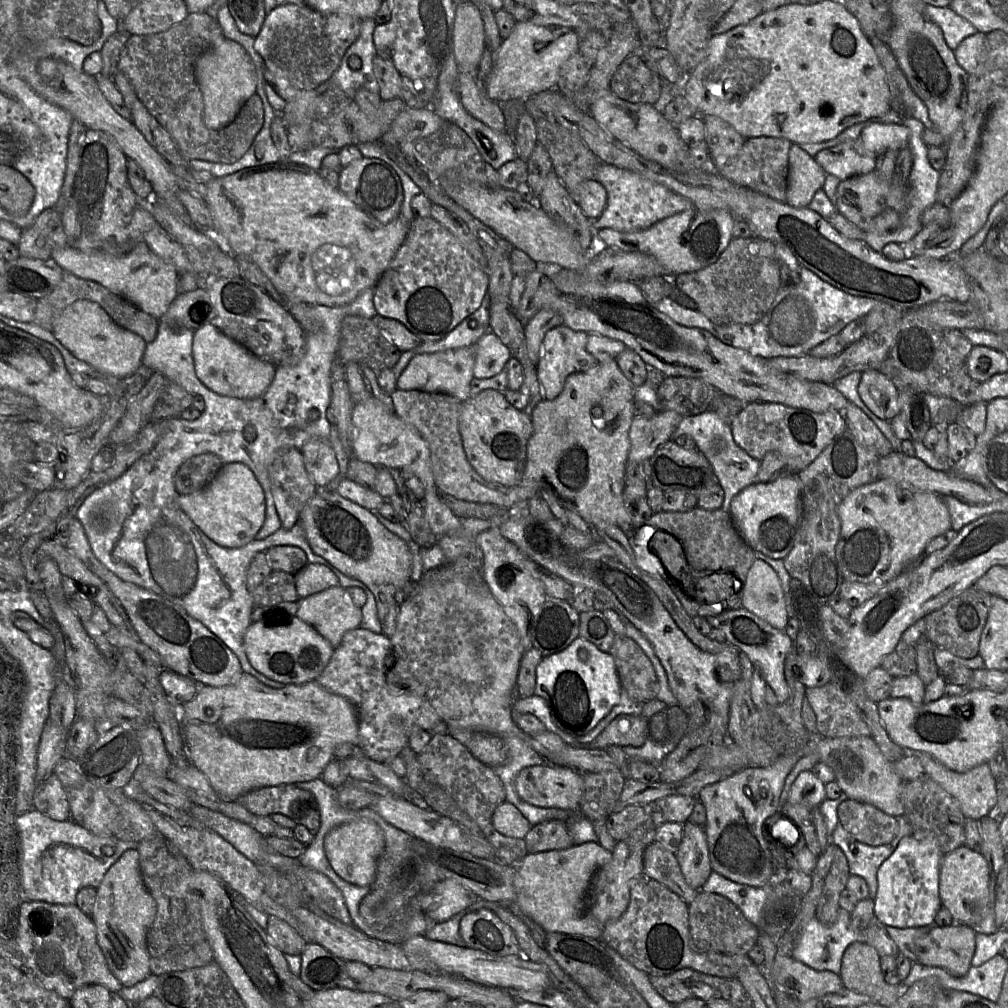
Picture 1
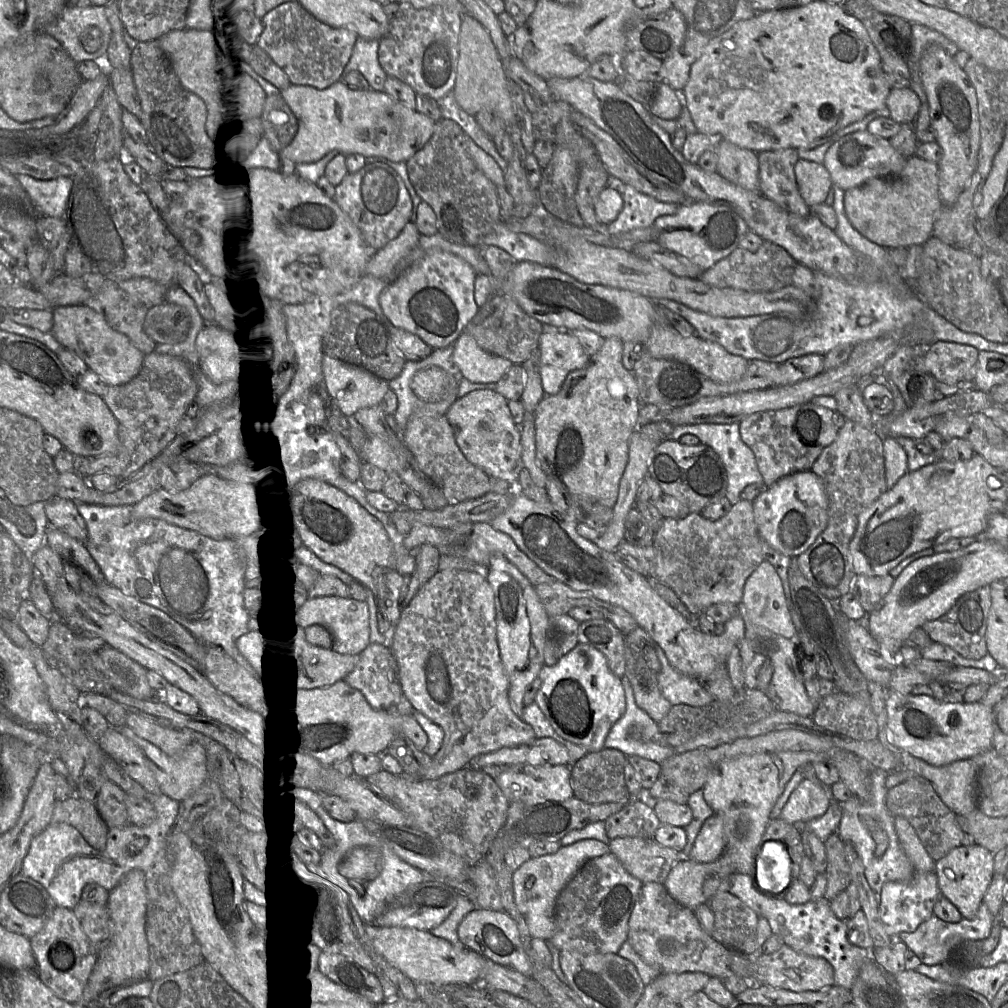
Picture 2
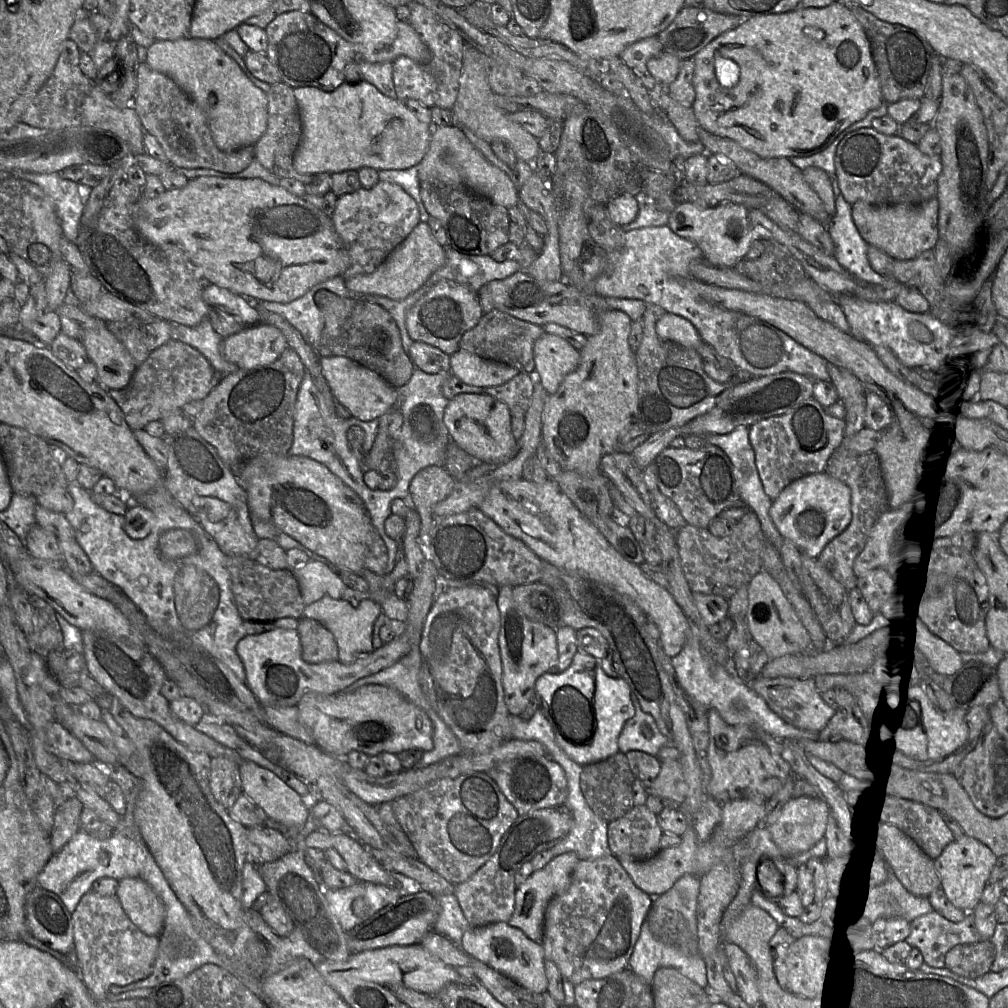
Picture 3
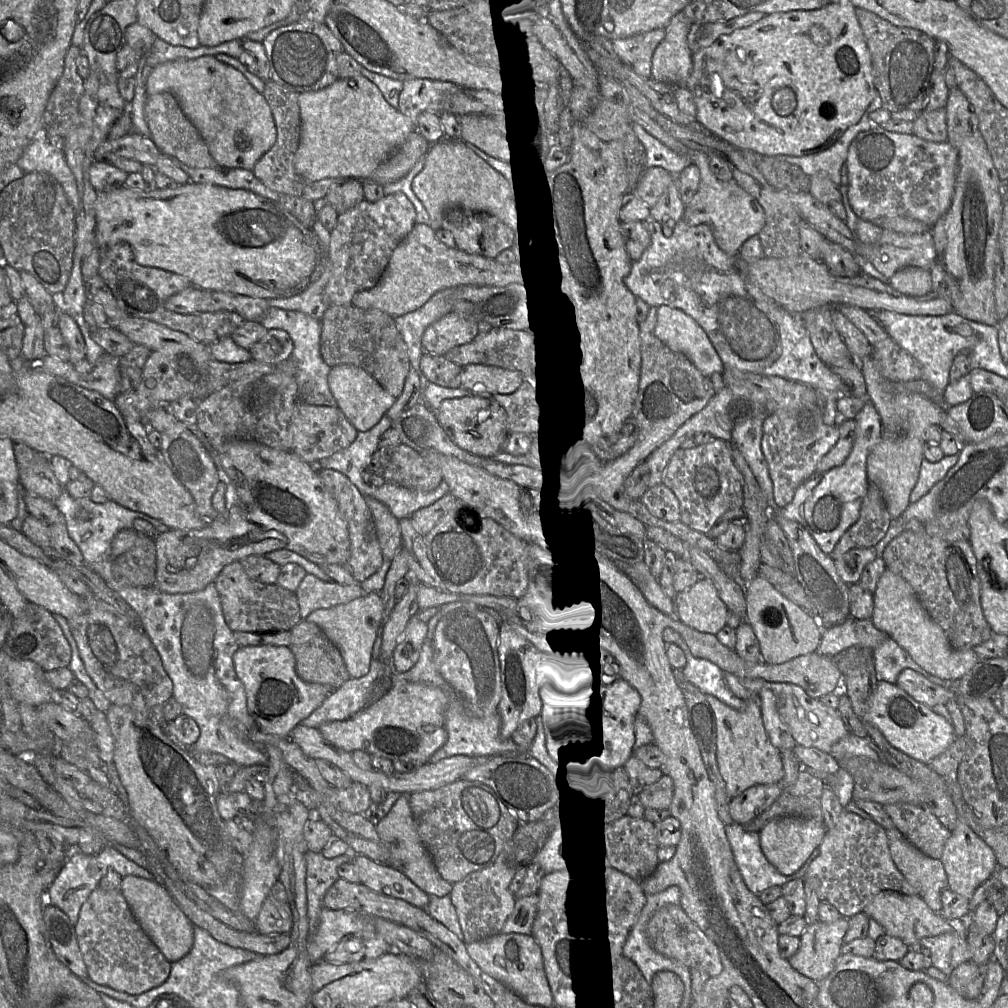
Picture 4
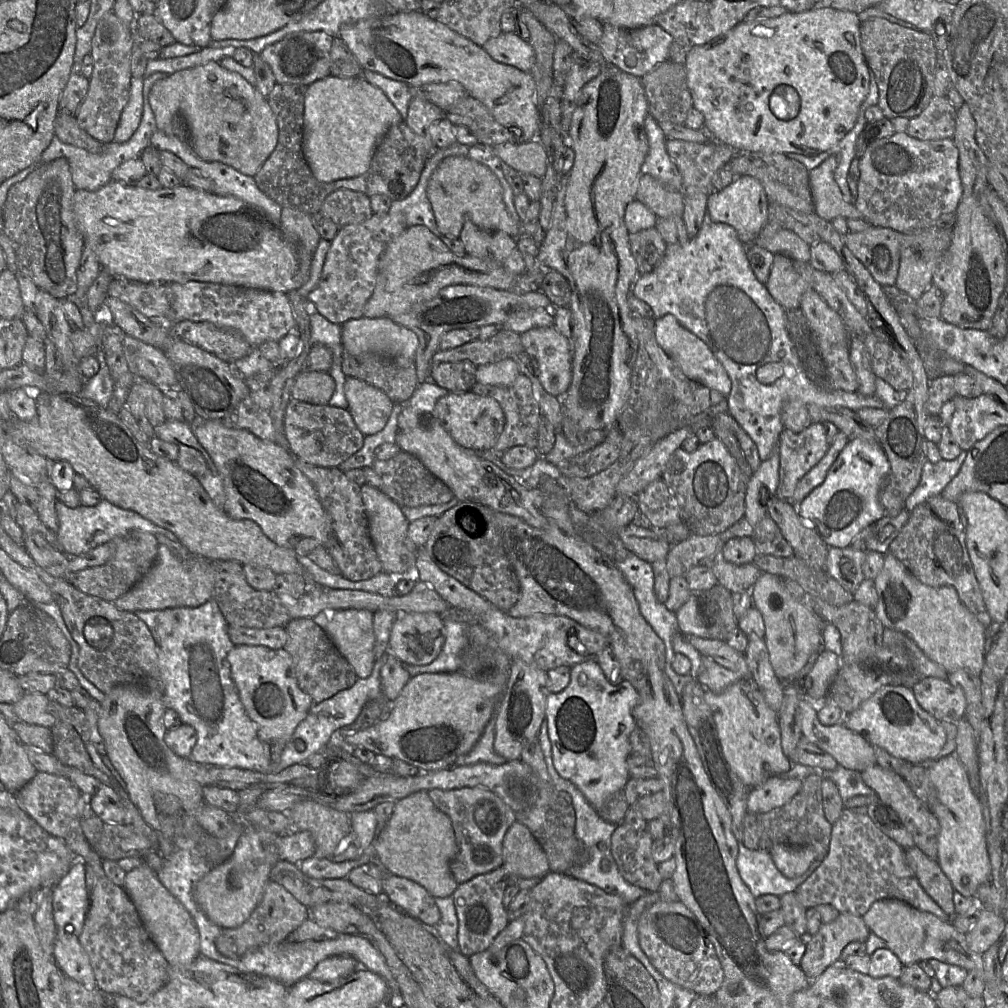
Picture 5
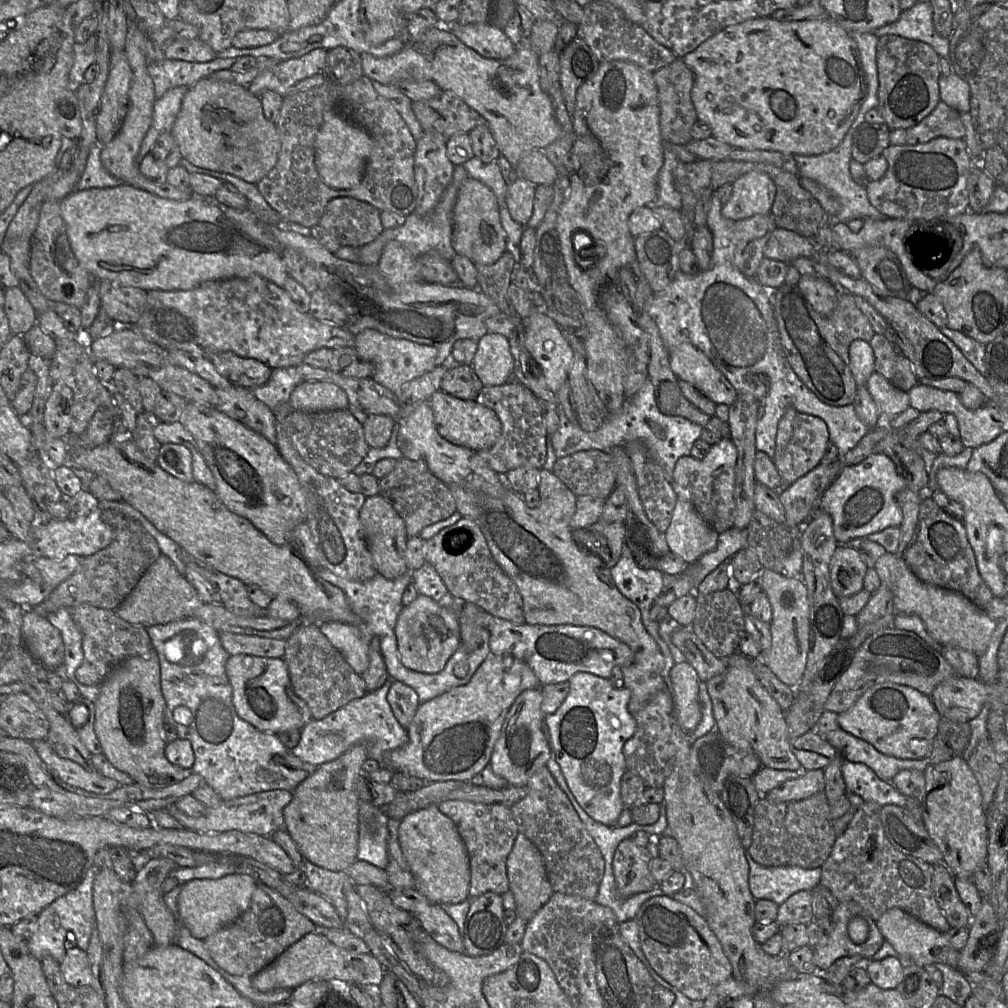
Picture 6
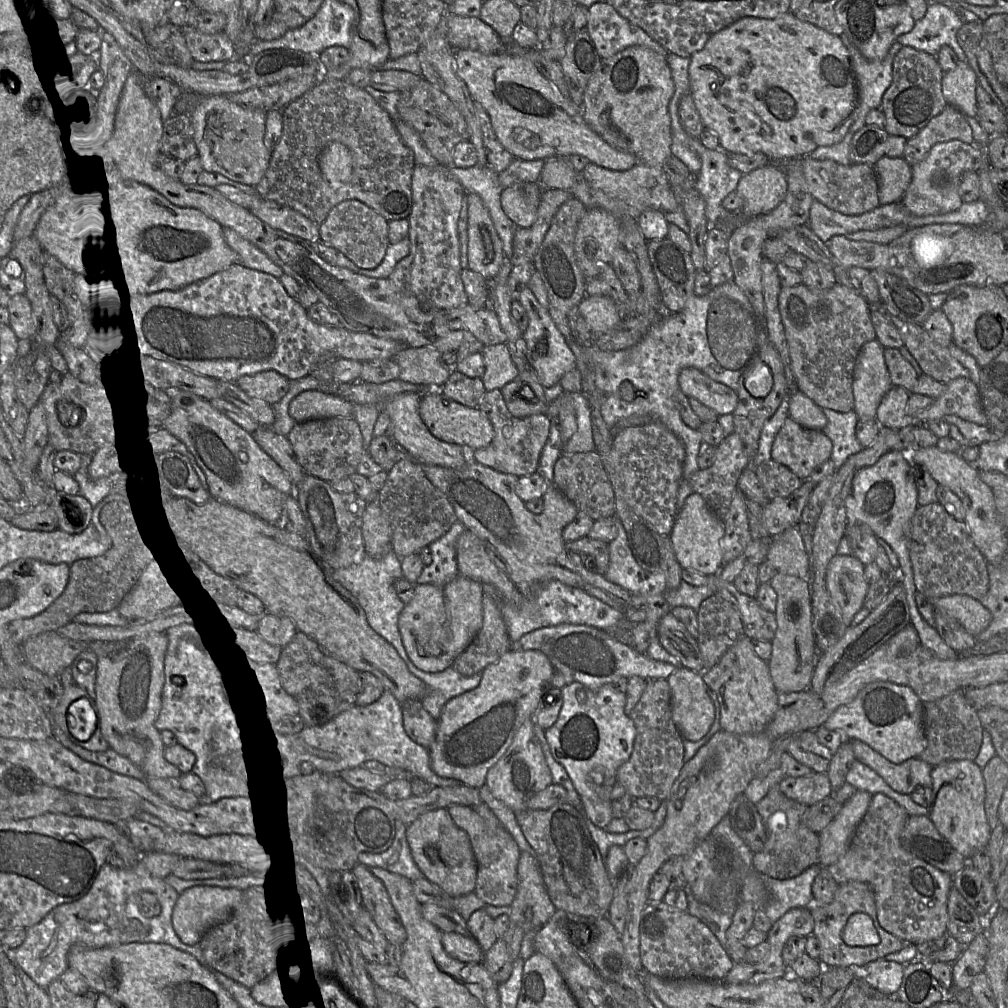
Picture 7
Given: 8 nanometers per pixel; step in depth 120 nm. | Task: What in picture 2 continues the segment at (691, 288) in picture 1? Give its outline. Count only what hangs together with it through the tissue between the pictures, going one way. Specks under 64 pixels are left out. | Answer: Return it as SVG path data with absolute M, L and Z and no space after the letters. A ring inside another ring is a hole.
M763 242L759 249L750 252L741 247L703 271L699 280L716 288L731 288L748 292L776 292L792 284L792 276L798 263L782 247Z

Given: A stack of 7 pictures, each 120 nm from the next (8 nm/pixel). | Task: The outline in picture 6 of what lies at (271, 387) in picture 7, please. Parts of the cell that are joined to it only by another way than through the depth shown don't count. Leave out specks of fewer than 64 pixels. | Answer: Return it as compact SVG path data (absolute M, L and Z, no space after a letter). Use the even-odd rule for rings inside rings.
M217 352L207 358L231 383L248 389L264 385L272 372L265 363L233 352Z

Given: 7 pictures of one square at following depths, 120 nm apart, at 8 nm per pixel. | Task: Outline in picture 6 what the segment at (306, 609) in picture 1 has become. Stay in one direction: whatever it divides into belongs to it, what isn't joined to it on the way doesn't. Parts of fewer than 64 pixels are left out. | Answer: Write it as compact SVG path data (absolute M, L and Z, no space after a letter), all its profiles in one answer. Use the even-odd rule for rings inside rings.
M325 621L319 622L318 626L350 667L362 675L369 666L370 641L374 635L363 621L359 624Z

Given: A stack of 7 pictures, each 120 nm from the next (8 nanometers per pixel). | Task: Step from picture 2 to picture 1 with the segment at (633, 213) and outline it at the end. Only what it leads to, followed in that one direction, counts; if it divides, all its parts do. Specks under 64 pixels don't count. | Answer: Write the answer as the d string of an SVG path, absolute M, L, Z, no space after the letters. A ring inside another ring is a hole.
M600 162L593 180L601 183L607 191L607 203L597 219L590 219L594 230L613 229L618 232L634 232L645 229L657 221L687 210L695 209L694 204L665 186L653 183L639 175Z

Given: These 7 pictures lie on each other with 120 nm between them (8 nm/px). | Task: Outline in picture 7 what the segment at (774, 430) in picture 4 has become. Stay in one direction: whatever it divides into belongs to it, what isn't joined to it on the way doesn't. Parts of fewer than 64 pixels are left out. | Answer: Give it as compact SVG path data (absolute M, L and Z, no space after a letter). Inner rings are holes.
M789 416L775 437L771 458L806 479L831 454L832 442L822 430L805 428Z

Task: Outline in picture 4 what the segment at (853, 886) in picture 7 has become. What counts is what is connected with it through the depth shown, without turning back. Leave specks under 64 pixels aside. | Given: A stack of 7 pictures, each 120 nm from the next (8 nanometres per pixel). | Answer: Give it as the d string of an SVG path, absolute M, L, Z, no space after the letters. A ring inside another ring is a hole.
M848 919L833 923L812 922L800 936L800 947L788 961L800 974L816 983L823 981L842 955Z

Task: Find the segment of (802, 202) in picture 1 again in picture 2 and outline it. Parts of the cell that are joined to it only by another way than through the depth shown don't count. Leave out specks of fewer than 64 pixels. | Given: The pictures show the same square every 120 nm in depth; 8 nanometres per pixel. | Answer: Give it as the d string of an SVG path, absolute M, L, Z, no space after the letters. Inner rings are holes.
M799 159L794 170L798 190L807 206L824 204L832 187L827 169L822 164Z

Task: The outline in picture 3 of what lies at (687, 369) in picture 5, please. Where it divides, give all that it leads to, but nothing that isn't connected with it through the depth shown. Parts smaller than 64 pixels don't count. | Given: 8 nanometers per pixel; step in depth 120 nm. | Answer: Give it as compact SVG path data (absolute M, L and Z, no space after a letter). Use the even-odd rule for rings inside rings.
M665 313L655 326L658 337L662 340L672 341L695 350L703 340L694 326L685 318Z

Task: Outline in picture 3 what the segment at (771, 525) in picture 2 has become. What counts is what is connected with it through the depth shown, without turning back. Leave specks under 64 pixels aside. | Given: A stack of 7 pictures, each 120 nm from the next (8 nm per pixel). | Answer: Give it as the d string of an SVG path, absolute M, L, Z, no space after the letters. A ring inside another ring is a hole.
M825 471L809 474L787 485L772 501L769 513L784 539L792 541L807 556L817 558L824 547L850 524L851 490Z

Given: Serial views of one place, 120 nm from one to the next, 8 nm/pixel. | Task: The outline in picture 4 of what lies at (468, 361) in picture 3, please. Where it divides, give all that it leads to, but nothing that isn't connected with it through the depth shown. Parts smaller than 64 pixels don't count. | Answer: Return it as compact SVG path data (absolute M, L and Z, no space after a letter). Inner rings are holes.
M468 364L462 368L461 387L491 393L510 394L522 381L522 374L502 367Z

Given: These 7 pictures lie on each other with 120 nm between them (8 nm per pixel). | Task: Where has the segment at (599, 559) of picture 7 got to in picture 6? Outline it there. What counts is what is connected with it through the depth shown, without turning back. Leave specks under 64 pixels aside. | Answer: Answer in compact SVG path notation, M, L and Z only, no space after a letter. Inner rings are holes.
M600 519L587 528L573 530L572 537L578 546L593 551L610 569L621 556L625 543L625 524L607 523Z

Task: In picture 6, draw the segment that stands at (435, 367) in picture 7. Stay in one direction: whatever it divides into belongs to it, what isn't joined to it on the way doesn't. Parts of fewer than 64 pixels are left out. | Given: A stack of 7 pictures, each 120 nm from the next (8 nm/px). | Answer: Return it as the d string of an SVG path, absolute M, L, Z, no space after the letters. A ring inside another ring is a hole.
M366 329L355 334L353 348L359 358L373 364L374 372L371 379L389 389L396 396L399 395L399 390L405 383L430 372L437 366L436 347L393 338L374 329Z

